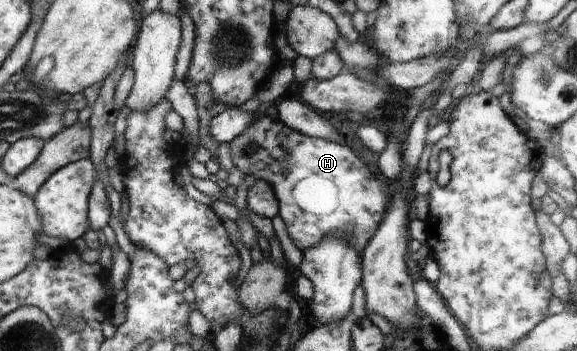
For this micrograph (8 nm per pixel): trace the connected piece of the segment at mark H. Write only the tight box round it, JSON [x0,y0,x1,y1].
[229,110,390,253]

